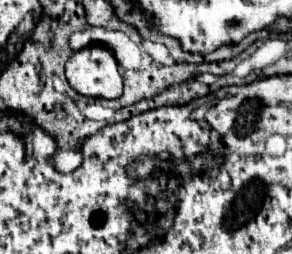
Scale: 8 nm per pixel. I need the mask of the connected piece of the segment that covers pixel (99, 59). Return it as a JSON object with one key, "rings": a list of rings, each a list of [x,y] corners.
{"rings":[[[84,47],[66,61],[66,79],[84,97],[118,99],[122,95],[122,75],[114,53],[106,47]]]}

